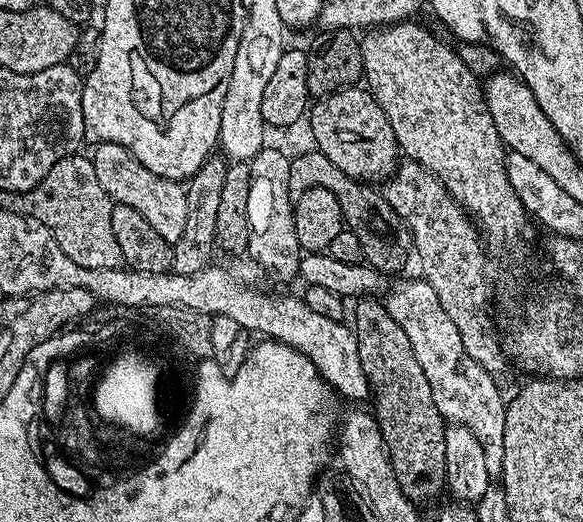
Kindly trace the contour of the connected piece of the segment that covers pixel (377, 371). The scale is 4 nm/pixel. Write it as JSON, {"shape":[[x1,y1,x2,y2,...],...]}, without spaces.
{"shape":[[378,297,361,298,354,305,353,329,359,341,361,366,367,374,367,383,375,398,373,413,381,428,381,436,385,436,385,448,389,452,393,472,397,472,397,484,401,484,401,492,405,492,410,502,431,502,439,493,444,493,447,484,445,432,448,423,441,412,437,412,437,404,433,404,433,388,429,388,429,380,425,380,425,372,421,364,417,364,417,356,413,352,413,344,409,344,409,336,405,336,405,328,401,328,401,324,389,316,386,305]]}

